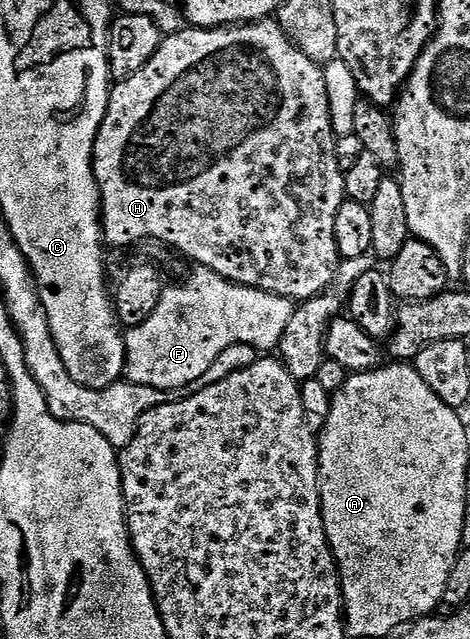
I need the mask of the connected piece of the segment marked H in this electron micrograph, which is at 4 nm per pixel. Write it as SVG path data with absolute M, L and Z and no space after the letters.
M266 19L248 25L239 25L236 27L222 27L220 29L198 29L196 27L186 27L179 31L178 34L166 36L161 42L159 51L155 51L155 55L151 55L151 63L147 63L147 67L143 67L143 71L135 71L135 75L131 75L127 79L116 82L109 90L109 102L107 103L107 111L103 115L103 123L97 132L95 139L95 147L93 148L93 170L95 171L95 179L97 186L101 192L101 235L106 246L117 249L125 249L128 245L137 245L140 241L158 241L161 245L170 245L177 253L183 253L190 257L194 262L194 266L210 269L212 273L218 273L223 279L233 281L237 285L246 285L252 289L259 291L267 291L271 295L279 295L287 300L300 303L310 301L312 297L317 297L320 293L325 292L334 284L337 276L337 266L339 258L337 255L337 244L335 243L335 217L339 215L339 207L347 200L345 196L345 175L343 172L343 161L337 158L337 145L339 139L333 133L331 127L331 111L327 107L327 83L325 82L325 70L322 66L315 64L311 59L307 59L307 55L303 55L303 51L299 51L295 47L295 43L291 43L291 39L287 39L287 35L281 30L281 26L276 20Z

